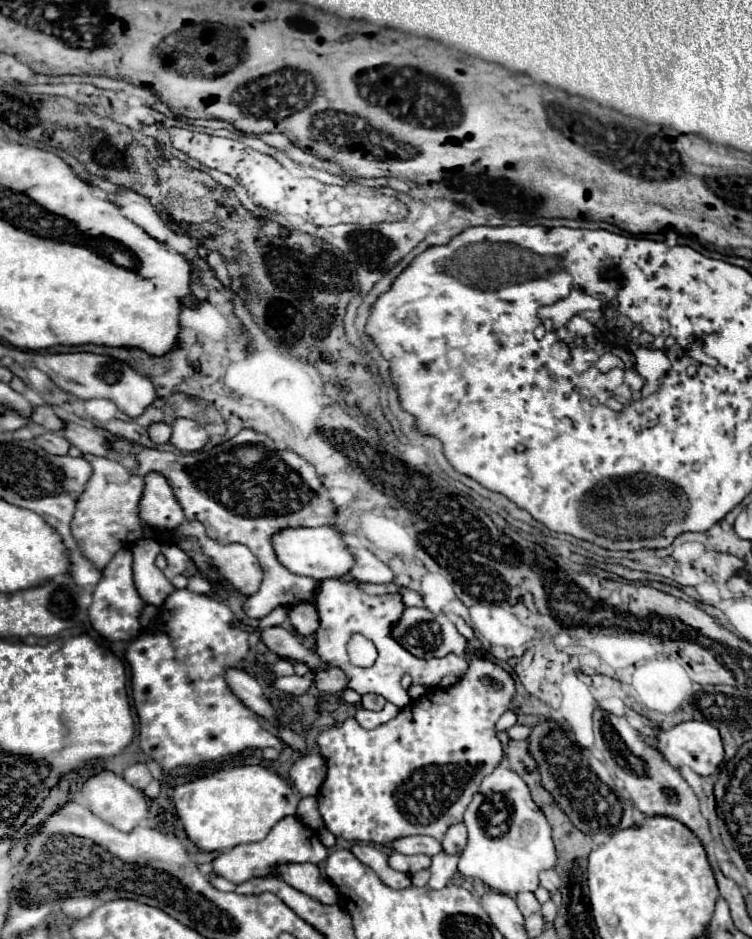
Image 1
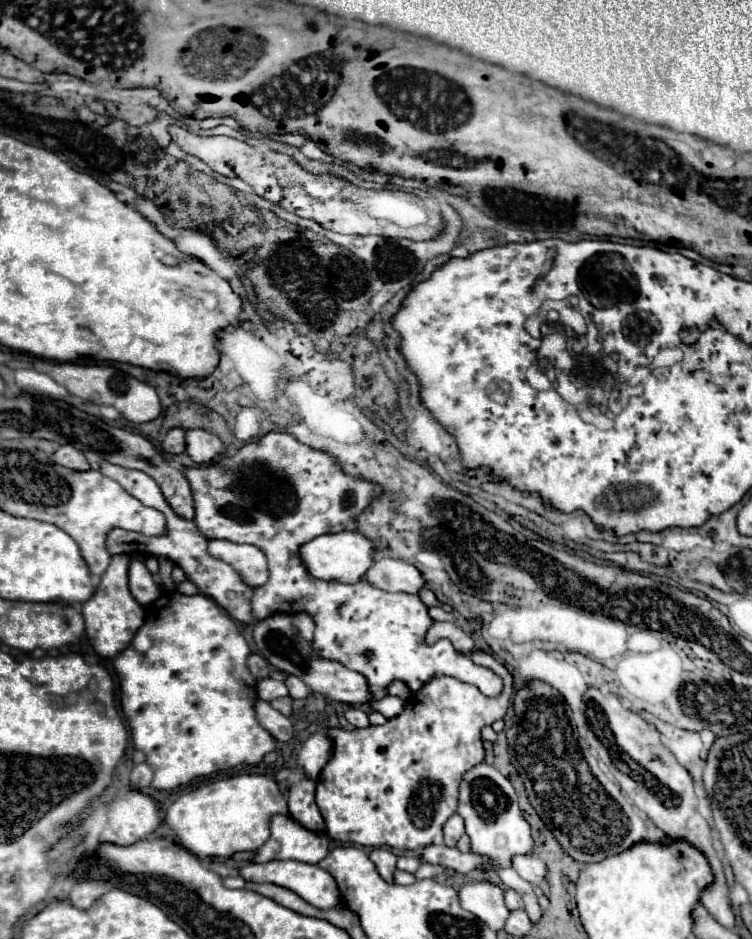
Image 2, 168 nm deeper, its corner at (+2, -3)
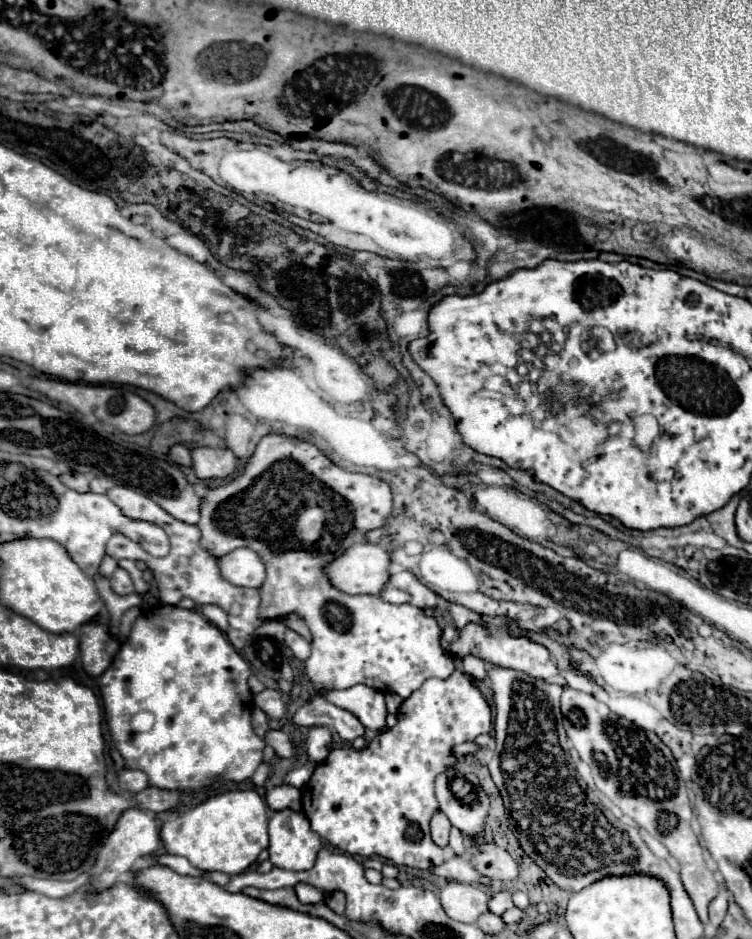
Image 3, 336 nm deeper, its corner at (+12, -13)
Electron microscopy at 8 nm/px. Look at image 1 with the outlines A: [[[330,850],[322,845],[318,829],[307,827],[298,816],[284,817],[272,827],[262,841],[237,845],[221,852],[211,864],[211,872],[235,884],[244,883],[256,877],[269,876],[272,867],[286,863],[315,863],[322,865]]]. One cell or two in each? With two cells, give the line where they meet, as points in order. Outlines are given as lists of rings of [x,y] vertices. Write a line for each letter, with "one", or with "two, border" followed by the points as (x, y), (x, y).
A: one

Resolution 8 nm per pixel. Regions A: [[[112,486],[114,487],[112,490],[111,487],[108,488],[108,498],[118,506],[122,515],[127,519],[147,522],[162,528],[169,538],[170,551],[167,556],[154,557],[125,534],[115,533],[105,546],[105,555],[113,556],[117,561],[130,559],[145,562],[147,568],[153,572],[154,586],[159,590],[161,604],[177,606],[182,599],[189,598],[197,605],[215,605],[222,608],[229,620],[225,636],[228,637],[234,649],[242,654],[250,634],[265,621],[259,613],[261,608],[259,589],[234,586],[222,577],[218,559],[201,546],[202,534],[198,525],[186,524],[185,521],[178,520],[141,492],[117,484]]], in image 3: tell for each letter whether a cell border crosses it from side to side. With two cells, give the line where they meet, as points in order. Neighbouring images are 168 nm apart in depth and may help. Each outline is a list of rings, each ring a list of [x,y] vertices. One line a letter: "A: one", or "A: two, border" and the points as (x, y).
A: one

